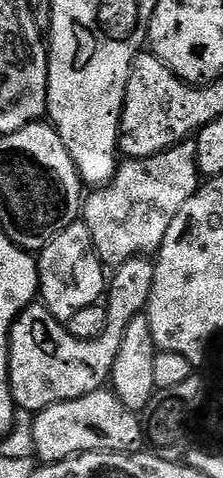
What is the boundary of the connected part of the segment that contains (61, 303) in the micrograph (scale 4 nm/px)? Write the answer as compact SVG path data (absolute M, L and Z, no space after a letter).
M82 220L67 226L58 236L49 240L39 251L40 292L42 305L51 314L67 324L70 316L75 316L82 308L100 302L106 294L106 267L96 254L90 228Z

